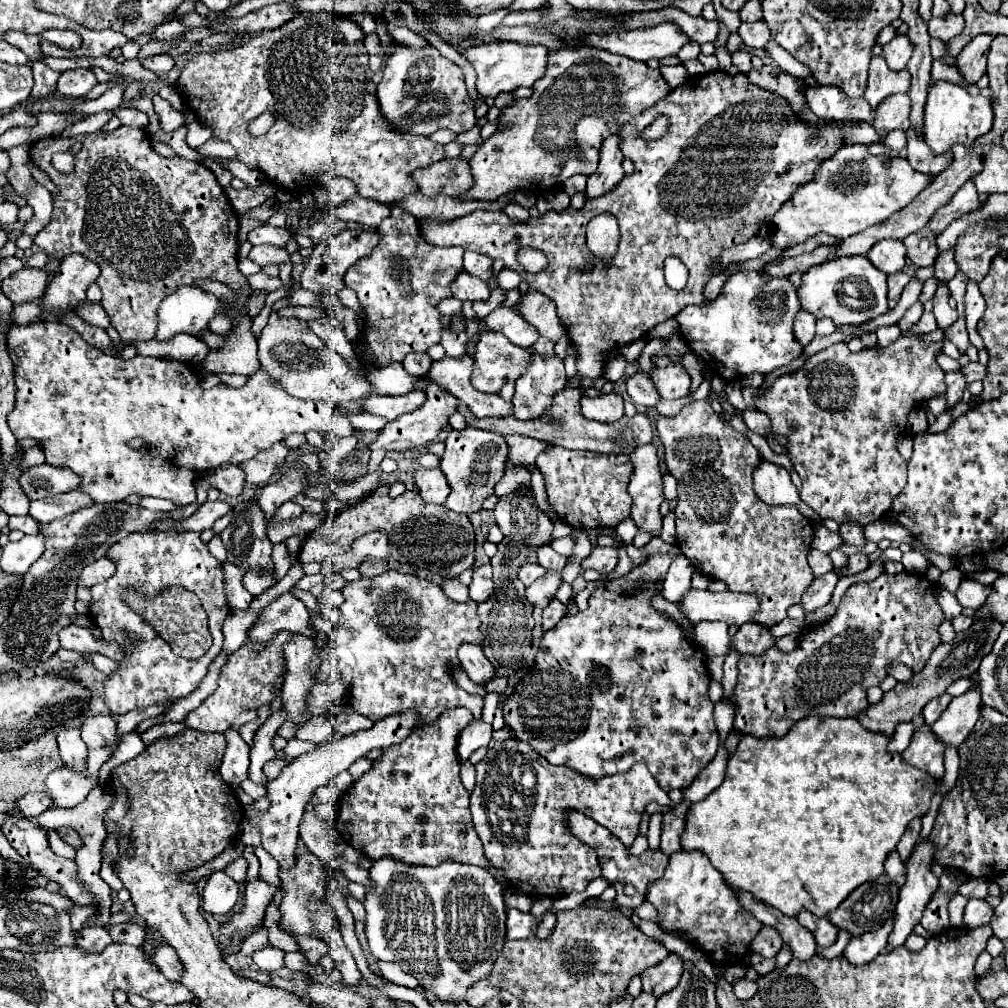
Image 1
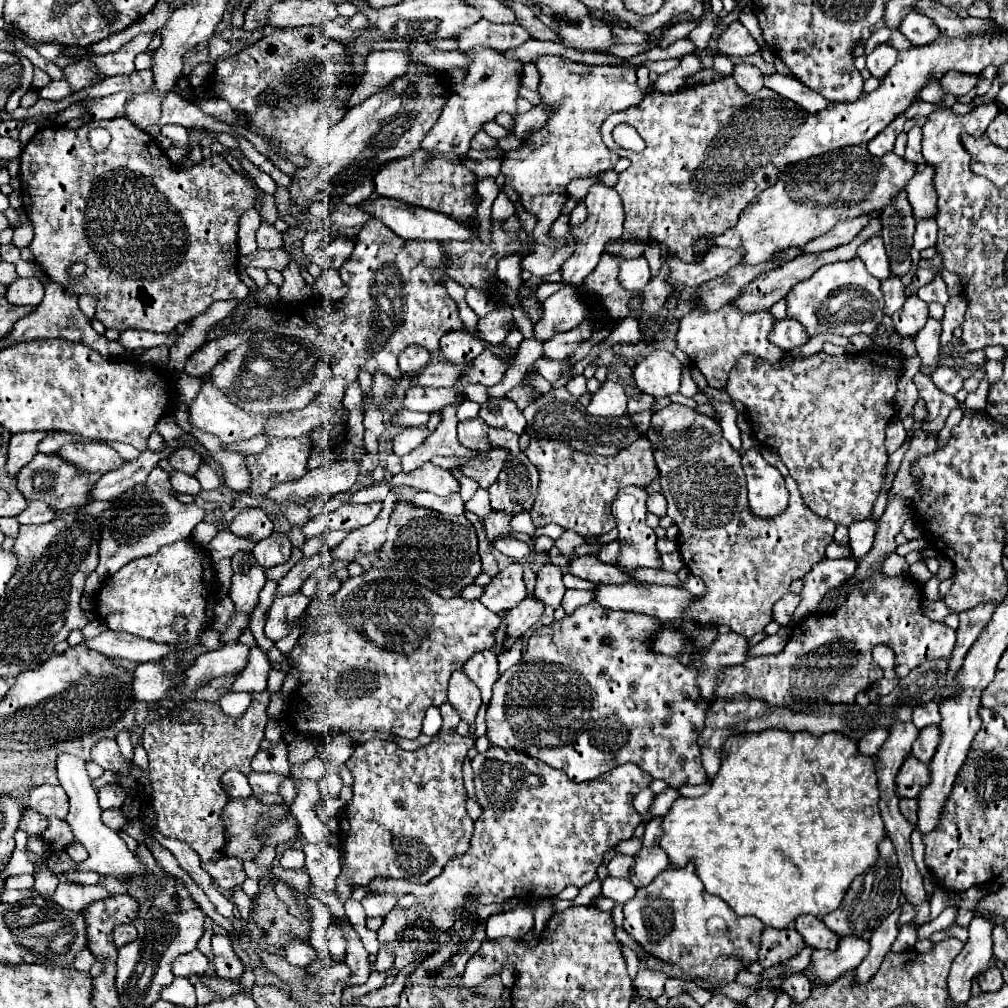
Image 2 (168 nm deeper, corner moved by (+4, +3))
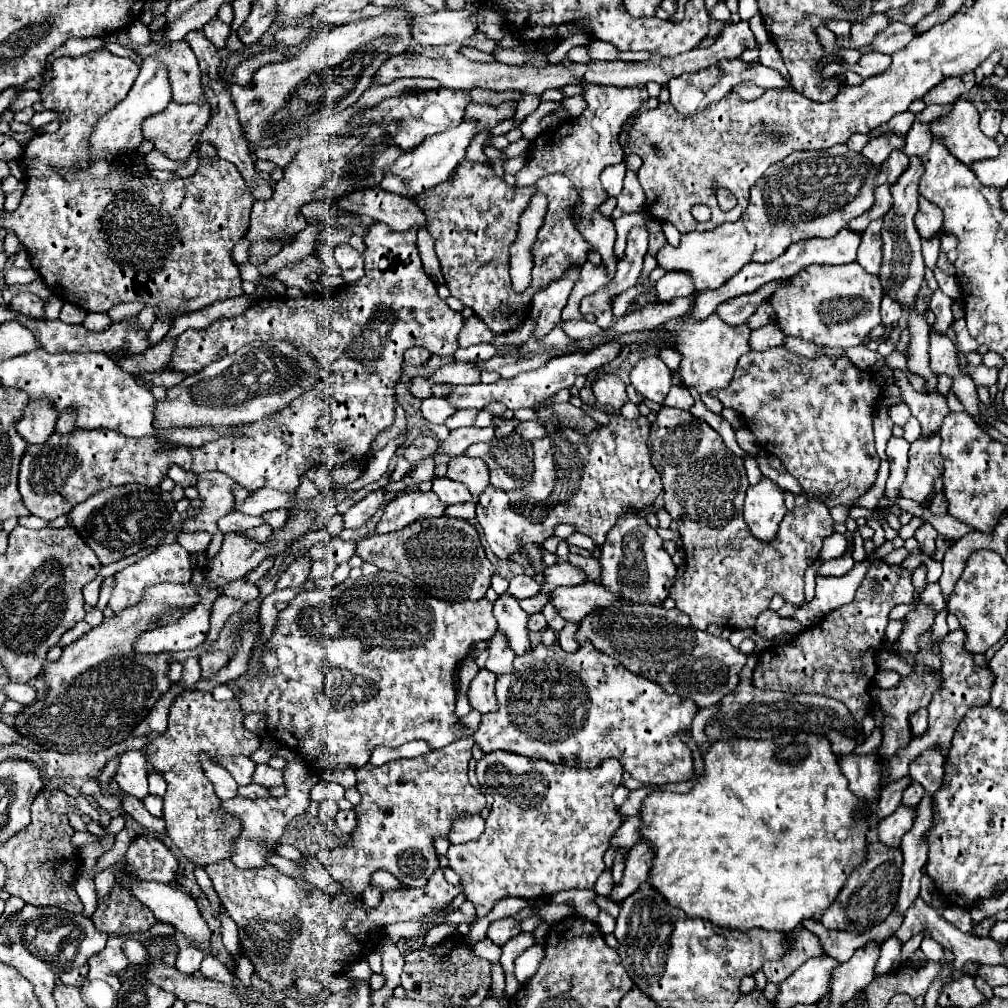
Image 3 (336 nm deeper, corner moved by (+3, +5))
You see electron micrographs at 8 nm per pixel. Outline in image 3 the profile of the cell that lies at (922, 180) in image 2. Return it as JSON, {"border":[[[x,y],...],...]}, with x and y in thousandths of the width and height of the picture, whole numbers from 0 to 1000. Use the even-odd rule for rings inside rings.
{"border":[[[914,194],[912,196],[912,208],[908,212],[908,224],[910,224],[910,230],[914,232],[914,236],[918,236],[918,238],[926,236],[932,230],[934,222],[936,222],[934,208]]]}

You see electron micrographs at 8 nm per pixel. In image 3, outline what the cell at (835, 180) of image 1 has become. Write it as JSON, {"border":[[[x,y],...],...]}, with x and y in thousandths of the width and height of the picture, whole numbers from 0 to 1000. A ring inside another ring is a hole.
{"border":[[[826,145],[813,151],[787,151],[773,163],[767,163],[747,185],[745,188],[745,200],[735,212],[731,220],[715,222],[703,230],[682,230],[676,232],[676,242],[666,244],[660,242],[652,250],[652,264],[660,266],[662,270],[682,270],[688,278],[688,284],[691,290],[707,288],[717,284],[725,274],[729,274],[739,262],[743,260],[765,260],[767,256],[773,256],[787,240],[803,238],[803,236],[824,236],[842,222],[842,218],[854,214],[866,204],[866,188],[874,181],[890,181],[892,175],[902,165],[902,157],[894,149],[886,149],[882,157],[874,163],[874,169],[868,169],[852,151],[842,149],[836,145]]]}

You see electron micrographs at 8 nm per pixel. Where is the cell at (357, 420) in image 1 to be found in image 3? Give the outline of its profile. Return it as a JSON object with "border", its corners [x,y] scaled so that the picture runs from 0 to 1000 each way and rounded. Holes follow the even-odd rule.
{"border":[[[428,393],[428,397],[418,399],[418,407],[420,407],[420,413],[424,417],[428,417],[430,421],[439,421],[447,411],[453,409],[451,403],[445,403],[445,399],[430,395],[430,393]]]}

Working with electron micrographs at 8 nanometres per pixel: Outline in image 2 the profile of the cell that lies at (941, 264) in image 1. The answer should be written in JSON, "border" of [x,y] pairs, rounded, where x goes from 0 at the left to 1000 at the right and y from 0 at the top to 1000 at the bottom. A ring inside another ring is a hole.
{"border":[[[933,272],[925,280],[921,280],[919,284],[915,284],[909,292],[917,300],[933,300],[933,302],[938,302],[942,296],[940,290],[938,290],[938,282],[937,282],[937,278],[935,278]]]}

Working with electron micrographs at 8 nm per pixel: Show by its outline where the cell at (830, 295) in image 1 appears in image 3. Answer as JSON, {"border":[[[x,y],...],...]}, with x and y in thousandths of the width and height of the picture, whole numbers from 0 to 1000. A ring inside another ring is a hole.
{"border":[[[850,260],[838,264],[805,264],[771,284],[765,294],[769,319],[777,331],[799,335],[811,343],[844,345],[858,339],[860,331],[874,321],[872,302],[876,296],[870,274],[860,272]]]}

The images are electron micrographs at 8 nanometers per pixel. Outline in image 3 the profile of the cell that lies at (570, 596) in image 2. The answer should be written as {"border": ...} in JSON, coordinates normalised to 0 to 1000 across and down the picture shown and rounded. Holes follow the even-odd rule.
{"border":[[[563,617],[563,619],[561,619],[561,623],[559,623],[559,629],[557,629],[557,633],[555,633],[557,643],[561,643],[563,647],[572,645],[572,637],[570,637],[570,625],[572,625],[572,619]]]}

